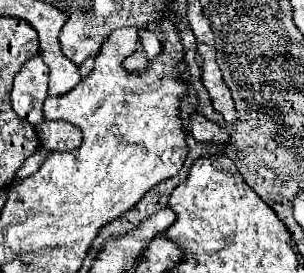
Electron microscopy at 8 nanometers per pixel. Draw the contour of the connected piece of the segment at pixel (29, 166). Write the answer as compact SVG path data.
M40 148L34 156L30 156L30 158L16 170L16 180L26 178L26 176L30 176L34 170L38 170L38 166L42 164L42 160L44 160L46 154L48 154L48 150L46 150L46 148Z

